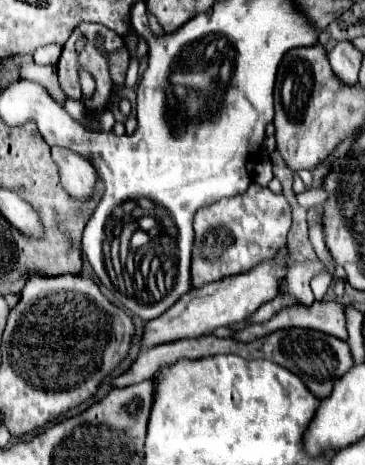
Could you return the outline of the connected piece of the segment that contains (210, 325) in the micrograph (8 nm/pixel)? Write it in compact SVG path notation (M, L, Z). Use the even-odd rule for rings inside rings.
M274 258L258 264L254 270L228 276L218 282L204 284L200 288L192 288L184 294L172 308L168 308L162 316L144 324L144 334L140 344L142 346L158 346L166 342L176 342L182 338L198 338L214 332L220 326L232 326L248 320L262 304L270 302L278 294L280 280L286 276L286 268L276 264Z

